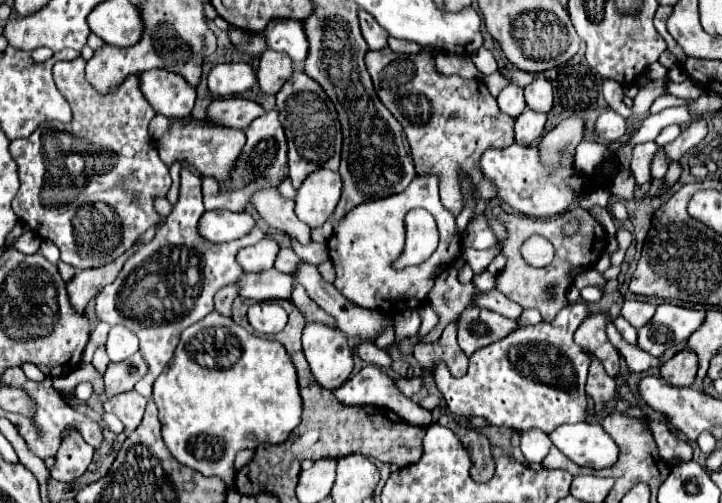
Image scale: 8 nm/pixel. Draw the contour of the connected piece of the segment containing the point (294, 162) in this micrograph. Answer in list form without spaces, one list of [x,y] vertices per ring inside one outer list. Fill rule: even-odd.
[[[295,70],[289,82],[277,92],[277,110],[279,110],[279,122],[287,136],[289,146],[289,178],[293,182],[293,188],[297,190],[301,182],[319,166],[327,162],[329,170],[339,168],[339,154],[341,154],[341,122],[337,118],[335,106],[321,90],[319,82],[313,82],[313,78],[305,76],[301,70]]]

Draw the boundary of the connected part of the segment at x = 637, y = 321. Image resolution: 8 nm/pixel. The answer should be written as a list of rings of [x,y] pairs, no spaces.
[[[625,300],[623,310],[621,310],[621,316],[625,316],[627,322],[631,326],[635,326],[635,328],[645,326],[645,322],[649,322],[653,318],[653,314],[655,314],[655,306],[653,304],[637,302],[637,300],[633,300],[633,302]]]

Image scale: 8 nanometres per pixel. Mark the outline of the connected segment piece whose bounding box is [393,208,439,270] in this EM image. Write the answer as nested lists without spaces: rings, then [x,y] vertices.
[[[411,210],[405,216],[405,250],[401,252],[401,258],[393,262],[395,270],[407,268],[411,264],[417,264],[415,260],[425,260],[431,256],[433,248],[437,248],[439,234],[433,216],[427,210]]]

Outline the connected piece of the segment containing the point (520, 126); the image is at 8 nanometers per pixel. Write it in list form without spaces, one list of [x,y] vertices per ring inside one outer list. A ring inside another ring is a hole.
[[[525,108],[523,114],[519,114],[515,120],[515,142],[519,146],[533,144],[541,136],[545,120],[547,120],[545,114],[539,114],[539,112]]]

